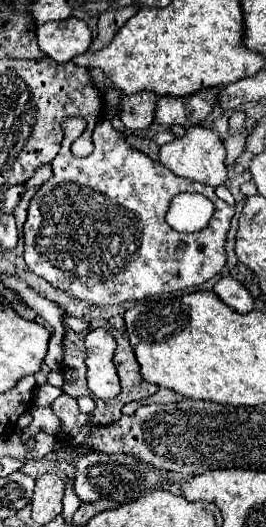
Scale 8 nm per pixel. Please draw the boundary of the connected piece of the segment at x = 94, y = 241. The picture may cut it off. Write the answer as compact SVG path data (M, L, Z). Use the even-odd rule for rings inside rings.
M67 119L65 121L65 139L61 143L61 151L57 153L57 157L51 161L53 165L53 175L47 183L41 185L41 189L33 195L31 203L29 203L29 215L27 215L27 221L25 221L25 235L23 235L23 241L25 241L25 263L27 267L37 273L39 277L43 277L47 283L51 283L53 287L57 289L63 289L67 291L69 295L81 299L81 301L87 301L87 303L93 303L93 305L113 305L113 303L123 303L123 301L131 301L131 299L143 299L143 297L151 297L151 295L161 295L161 293L169 293L169 291L175 291L175 289L187 289L191 285L201 285L205 281L209 281L211 277L219 275L221 269L225 267L225 261L227 261L227 255L225 255L225 237L227 237L227 231L229 231L229 223L231 223L231 217L233 217L233 207L223 203L217 195L215 195L215 189L205 185L205 183L199 183L199 181L191 181L191 179L185 179L185 177L179 177L175 175L173 171L169 171L167 167L163 167L161 163L153 161L151 157L147 157L145 153L133 149L127 141L125 141L125 135L121 131L115 131L111 127L109 121L99 121L95 131L93 131L93 145L95 145L95 151L85 157L85 159L77 159L73 157L71 153L71 145L73 141L83 133L83 127L85 127L85 121L83 119ZM183 191L191 191L191 193L203 193L205 197L209 197L215 205L219 205L219 215L213 215L211 223L203 229L203 231L197 231L197 233L177 233L175 229L171 229L165 221L165 213L169 209L169 203L175 195L183 193Z

